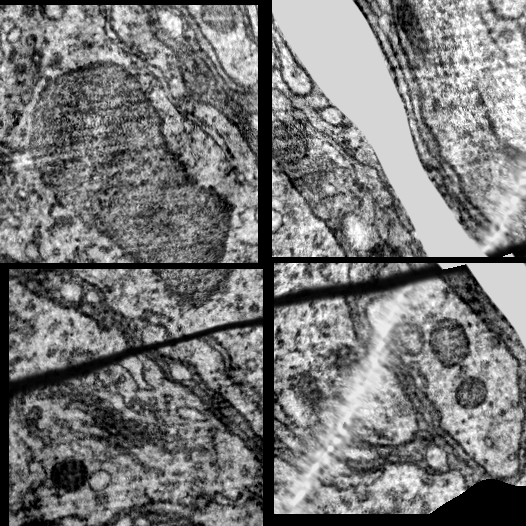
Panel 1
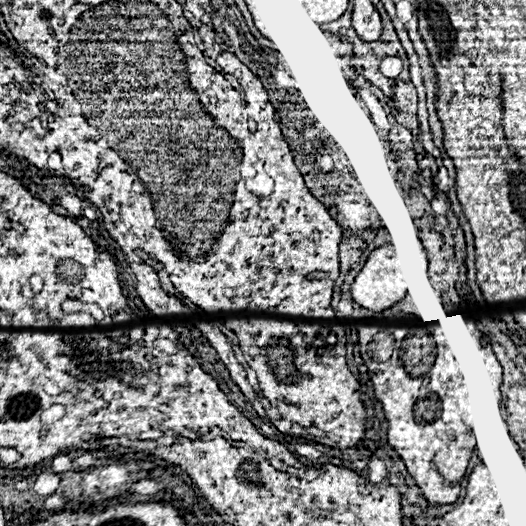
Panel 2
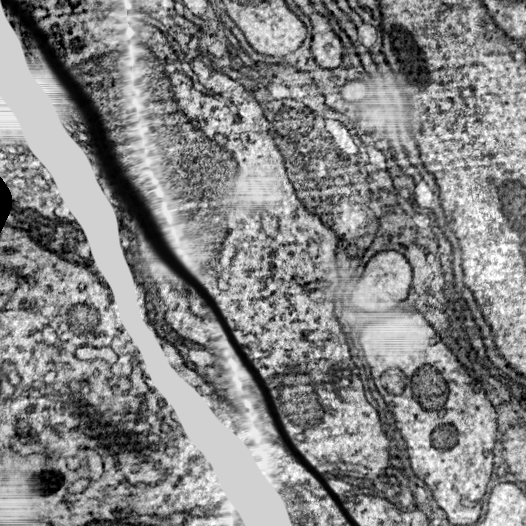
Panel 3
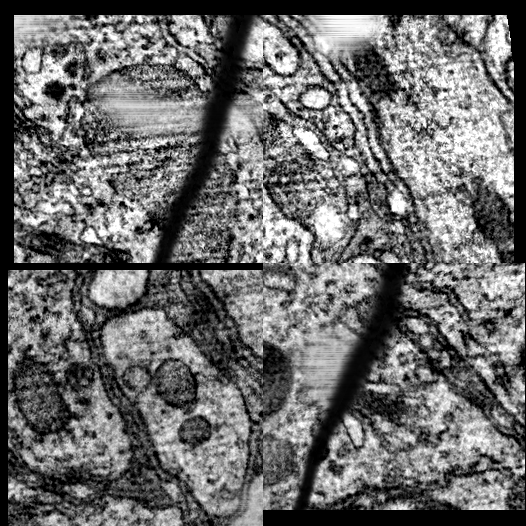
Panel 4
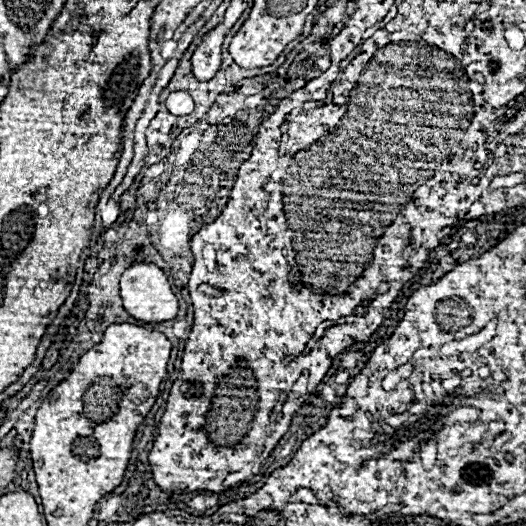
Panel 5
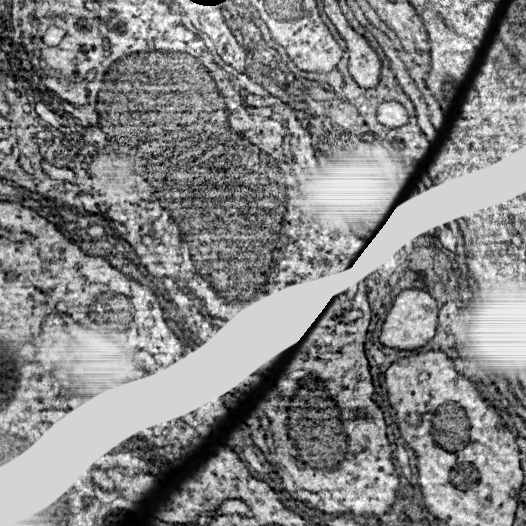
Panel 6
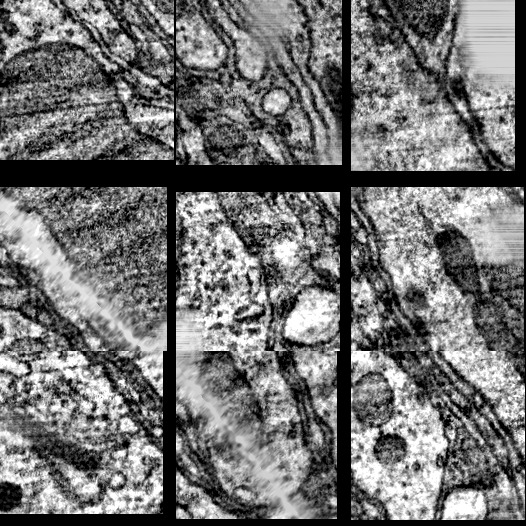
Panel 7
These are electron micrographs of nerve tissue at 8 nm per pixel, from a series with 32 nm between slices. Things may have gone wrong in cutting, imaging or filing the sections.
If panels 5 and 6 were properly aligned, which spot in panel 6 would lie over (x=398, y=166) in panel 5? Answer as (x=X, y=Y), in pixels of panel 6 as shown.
(x=169, y=164)

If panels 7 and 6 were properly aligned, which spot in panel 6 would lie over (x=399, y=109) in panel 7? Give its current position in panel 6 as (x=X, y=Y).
(x=485, y=103)

